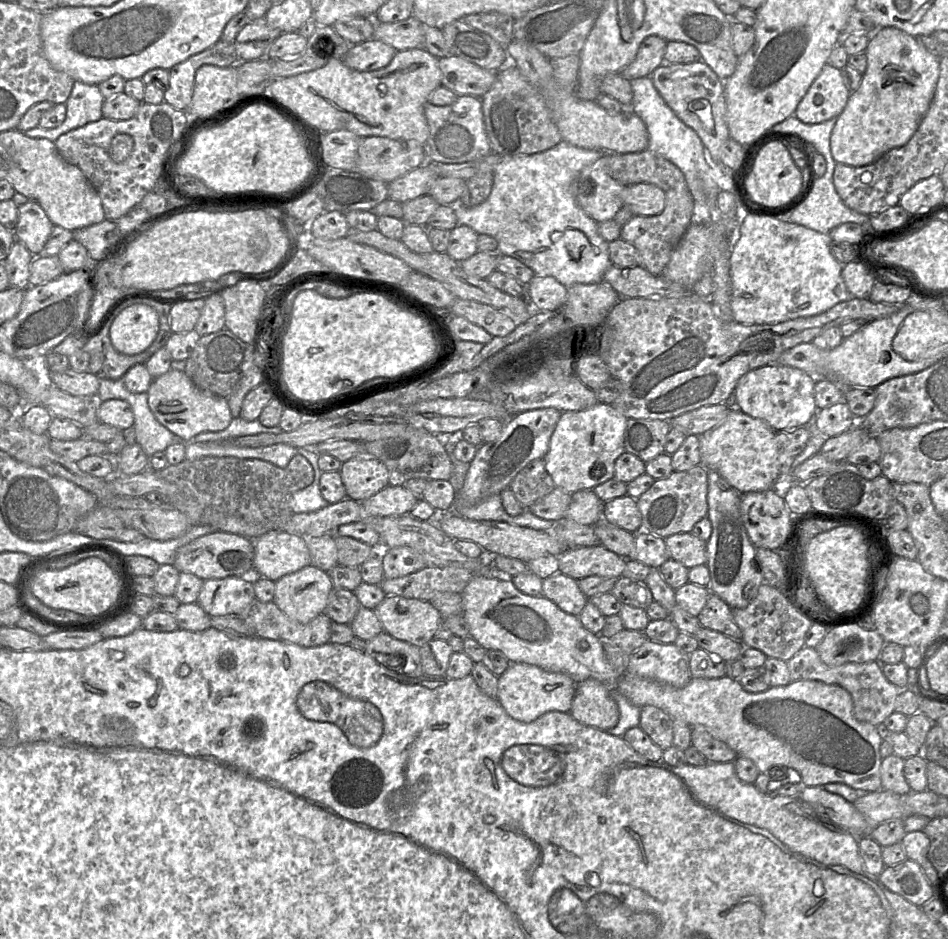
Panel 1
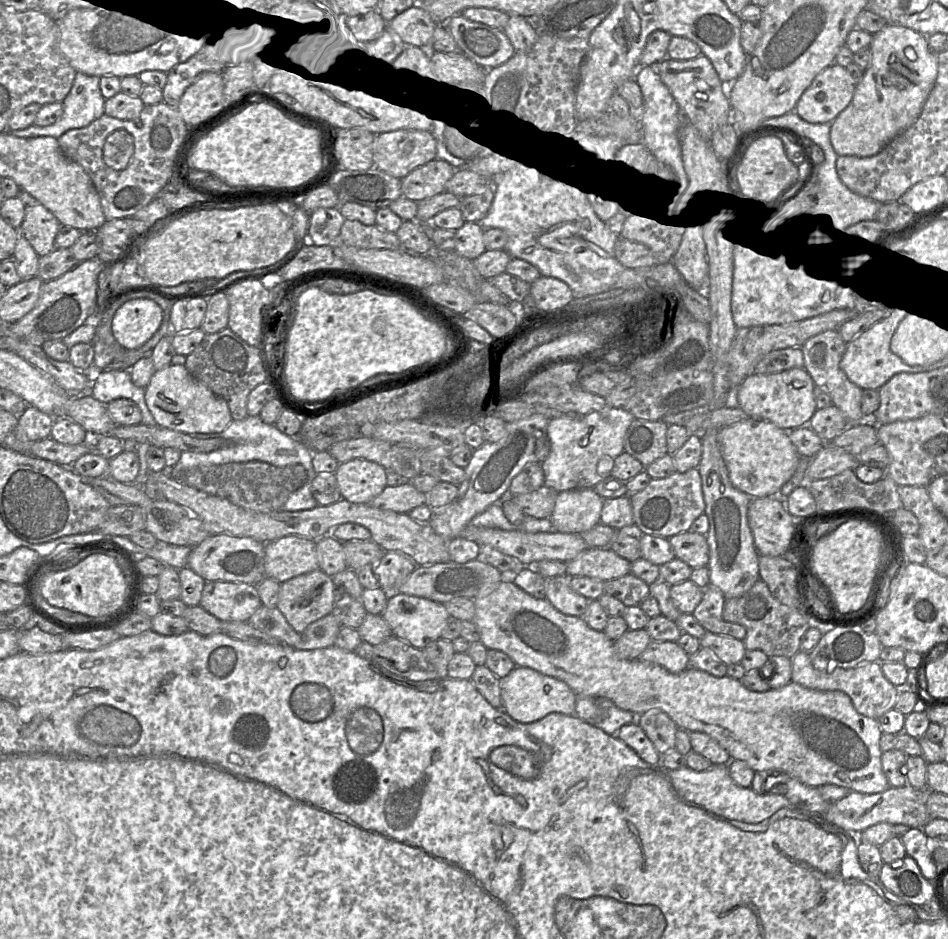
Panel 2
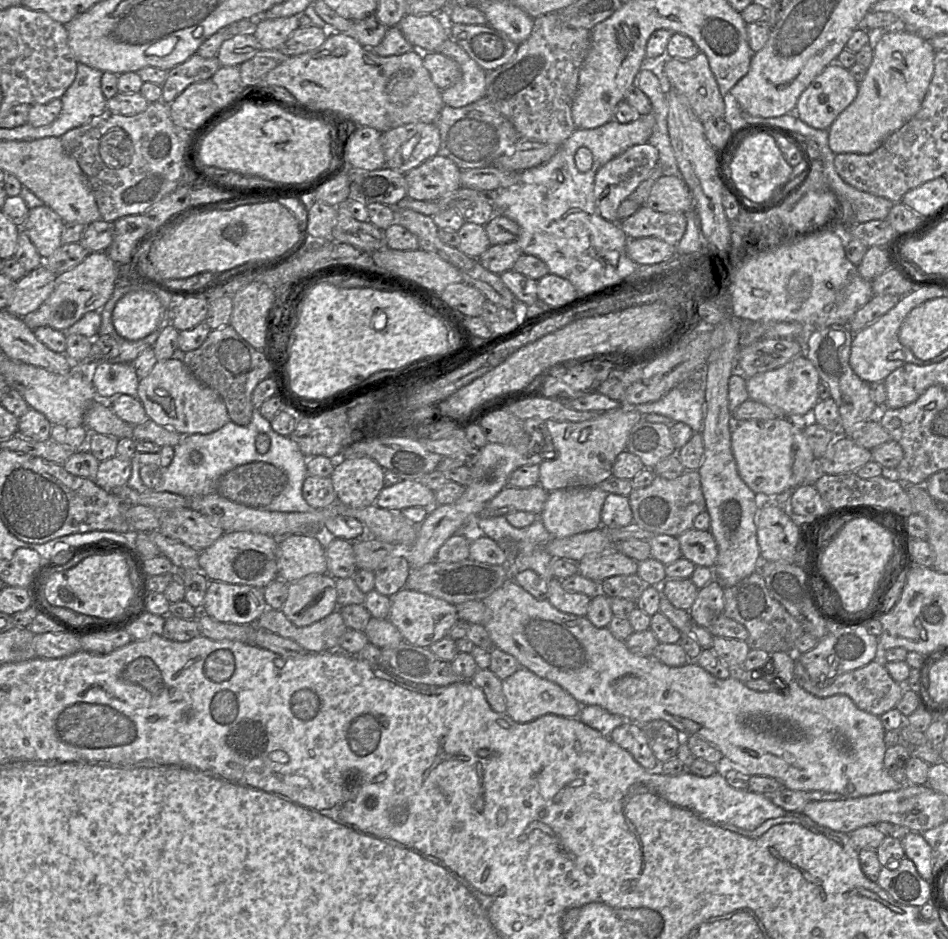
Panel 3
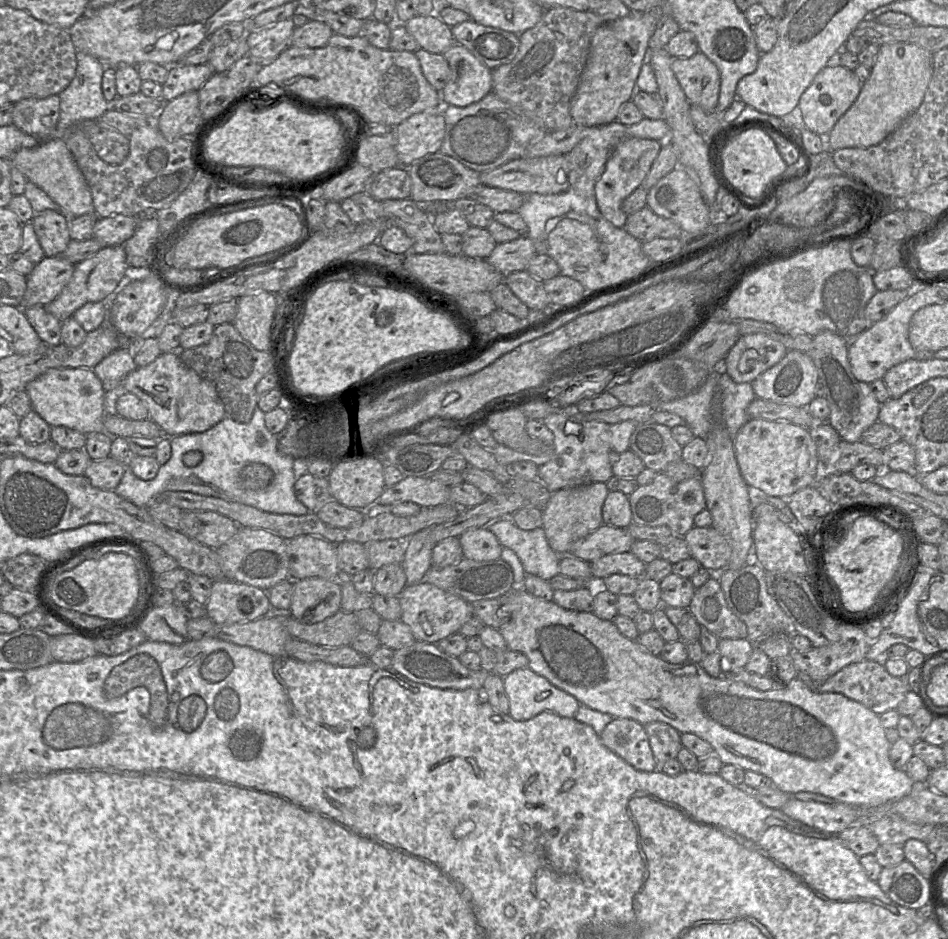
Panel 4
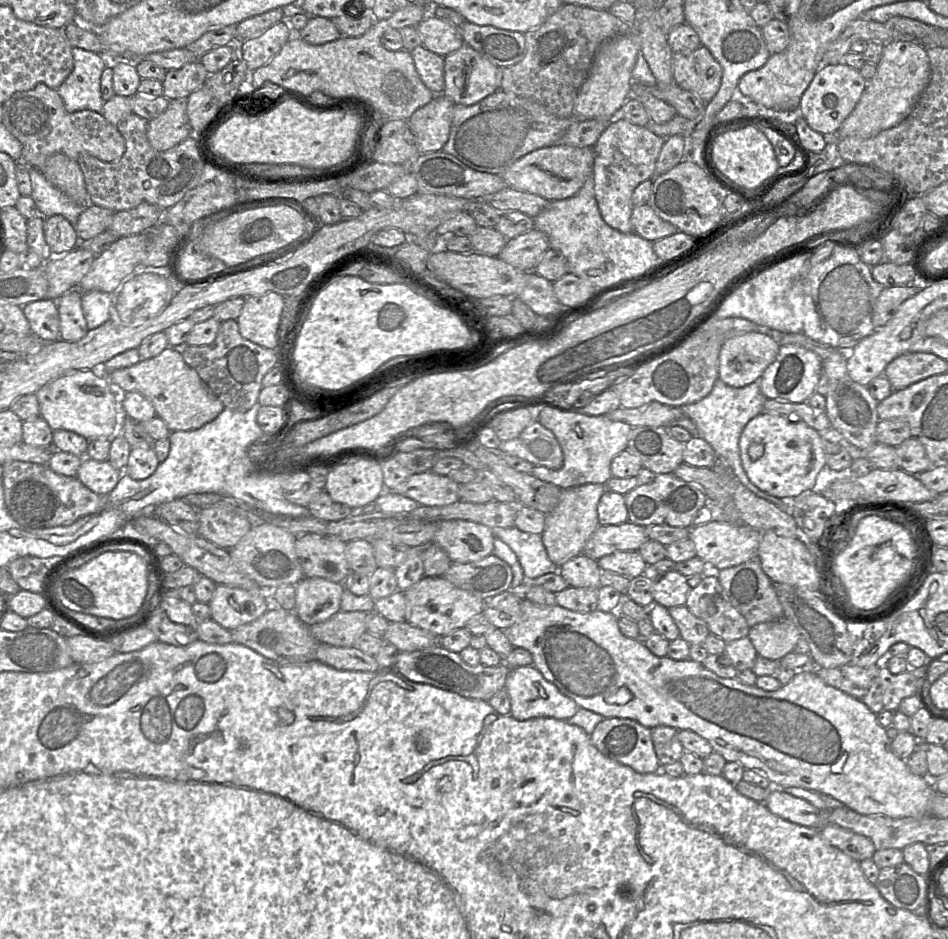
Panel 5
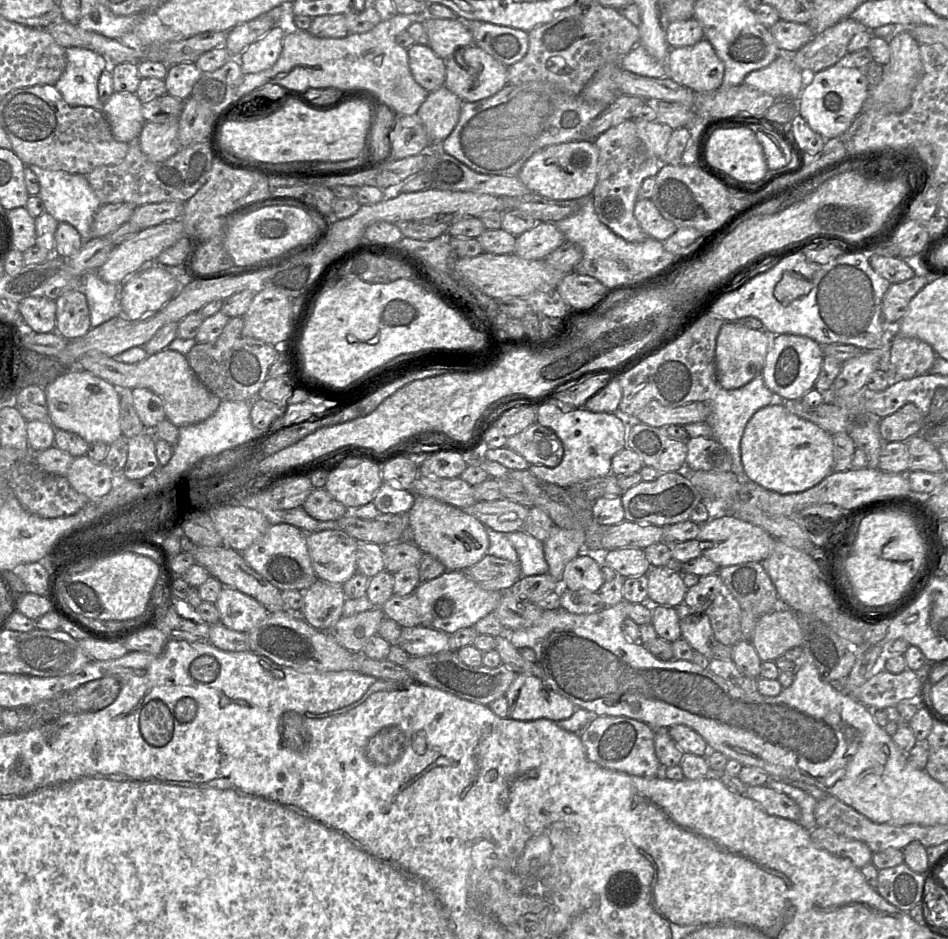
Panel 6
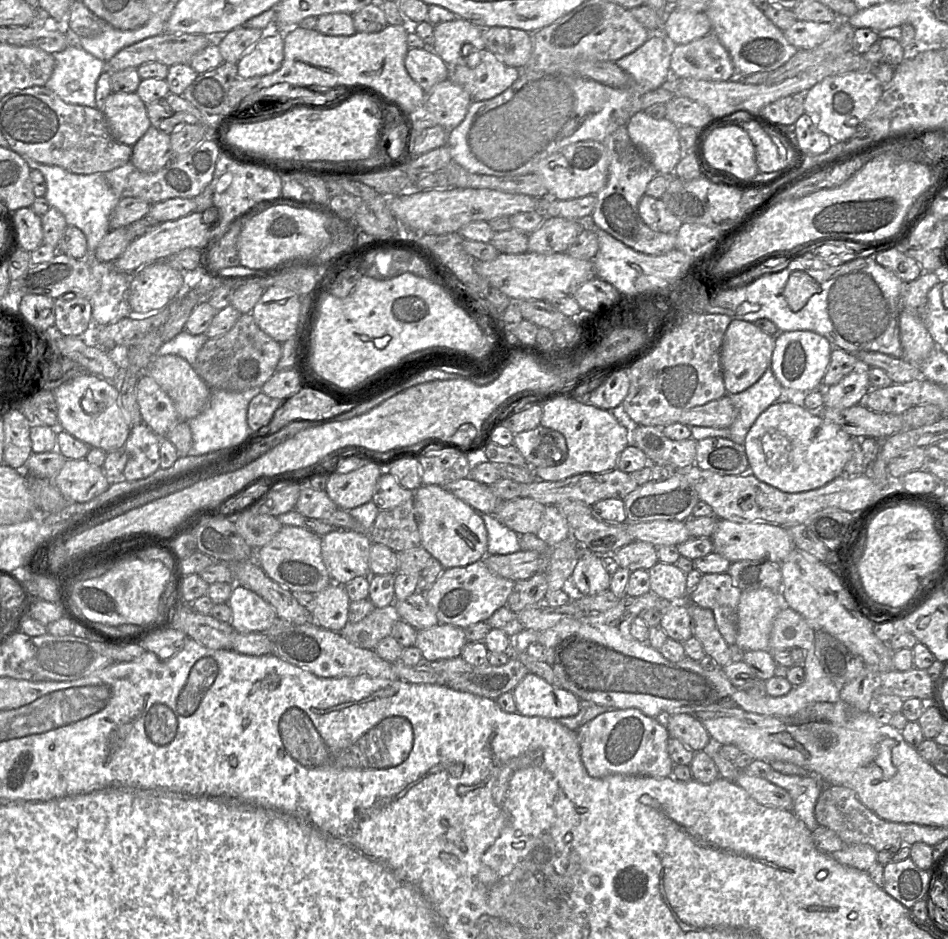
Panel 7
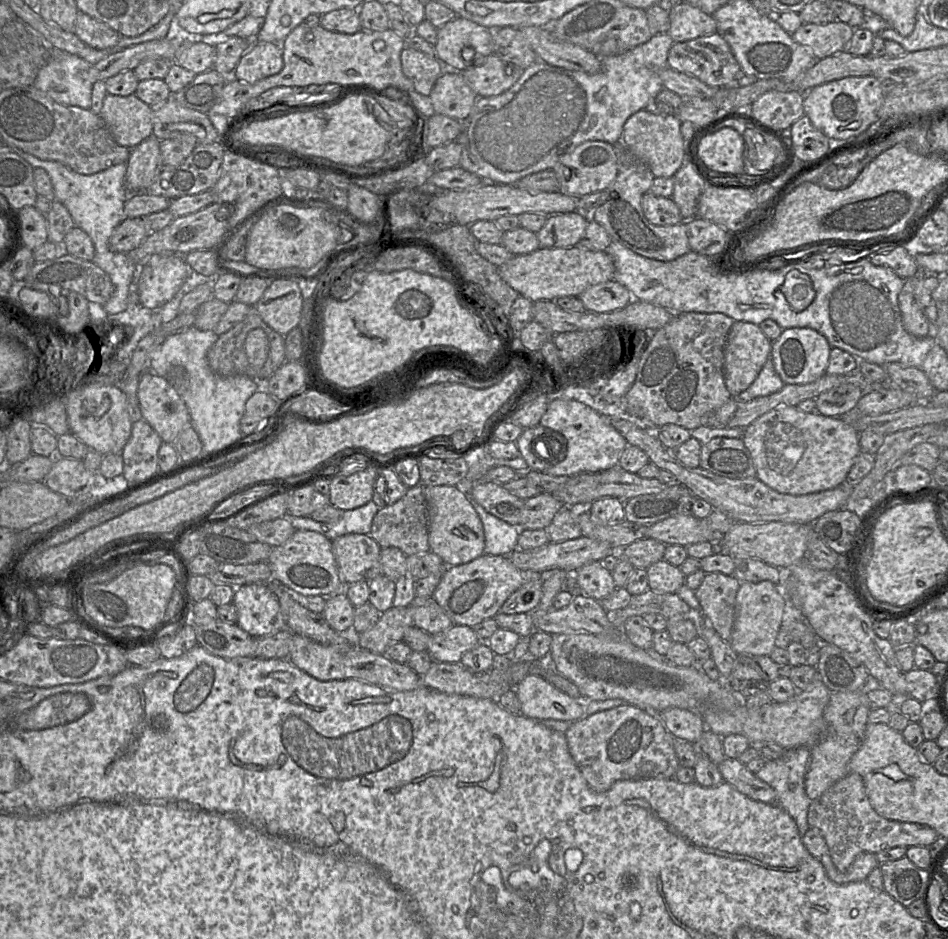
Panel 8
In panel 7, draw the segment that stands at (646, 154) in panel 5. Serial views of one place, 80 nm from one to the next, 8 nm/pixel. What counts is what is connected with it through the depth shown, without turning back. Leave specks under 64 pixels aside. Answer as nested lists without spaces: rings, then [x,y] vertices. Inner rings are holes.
[[[627,125],[620,126],[602,142],[609,152],[608,179],[596,194],[597,203],[589,220],[638,252],[661,255],[676,248],[676,233],[651,229],[639,213],[639,202],[649,182],[659,173],[650,159],[631,141]]]

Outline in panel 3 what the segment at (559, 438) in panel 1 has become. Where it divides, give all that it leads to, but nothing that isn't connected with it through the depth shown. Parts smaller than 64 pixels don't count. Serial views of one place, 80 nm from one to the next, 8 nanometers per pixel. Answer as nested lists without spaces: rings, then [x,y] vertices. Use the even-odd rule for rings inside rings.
[[[619,406],[582,422],[547,420],[555,458],[540,463],[539,485],[552,492],[572,486],[597,486],[611,477],[616,457],[626,450],[629,433],[642,417],[632,406]]]

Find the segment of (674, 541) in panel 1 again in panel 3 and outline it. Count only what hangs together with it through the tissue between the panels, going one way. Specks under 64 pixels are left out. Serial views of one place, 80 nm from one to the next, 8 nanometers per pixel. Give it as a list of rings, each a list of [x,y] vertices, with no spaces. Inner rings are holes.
[[[692,528],[678,536],[683,558],[692,561],[696,566],[714,568],[718,548],[710,530]]]

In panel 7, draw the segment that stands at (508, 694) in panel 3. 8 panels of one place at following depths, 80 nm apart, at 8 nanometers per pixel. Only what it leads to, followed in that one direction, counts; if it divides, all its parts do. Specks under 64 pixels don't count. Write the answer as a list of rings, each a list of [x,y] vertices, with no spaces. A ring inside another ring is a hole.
[[[527,674],[512,690],[517,712],[523,716],[562,718],[578,714],[581,700],[573,693]]]

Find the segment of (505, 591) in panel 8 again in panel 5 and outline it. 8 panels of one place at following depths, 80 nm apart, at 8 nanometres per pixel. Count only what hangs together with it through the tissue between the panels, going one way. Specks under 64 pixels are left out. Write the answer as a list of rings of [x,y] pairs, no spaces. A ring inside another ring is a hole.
[[[424,576],[403,593],[406,600],[406,621],[437,637],[464,628],[472,618],[483,613],[485,603],[484,599],[458,588],[444,576]]]

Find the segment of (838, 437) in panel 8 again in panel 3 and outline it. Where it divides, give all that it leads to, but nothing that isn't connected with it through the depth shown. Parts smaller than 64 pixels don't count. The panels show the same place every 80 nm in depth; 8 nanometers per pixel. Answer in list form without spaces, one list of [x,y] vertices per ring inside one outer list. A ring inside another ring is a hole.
[[[778,417],[733,423],[731,446],[737,470],[755,494],[775,496],[806,482],[807,472],[815,458],[799,421],[802,420]]]

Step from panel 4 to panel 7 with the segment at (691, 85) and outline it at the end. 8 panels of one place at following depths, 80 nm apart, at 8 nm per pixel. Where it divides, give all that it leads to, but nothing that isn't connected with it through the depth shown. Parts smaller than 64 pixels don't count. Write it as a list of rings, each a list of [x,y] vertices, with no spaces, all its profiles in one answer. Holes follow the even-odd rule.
[[[714,33],[672,47],[671,77],[725,82],[736,77],[732,58]]]

